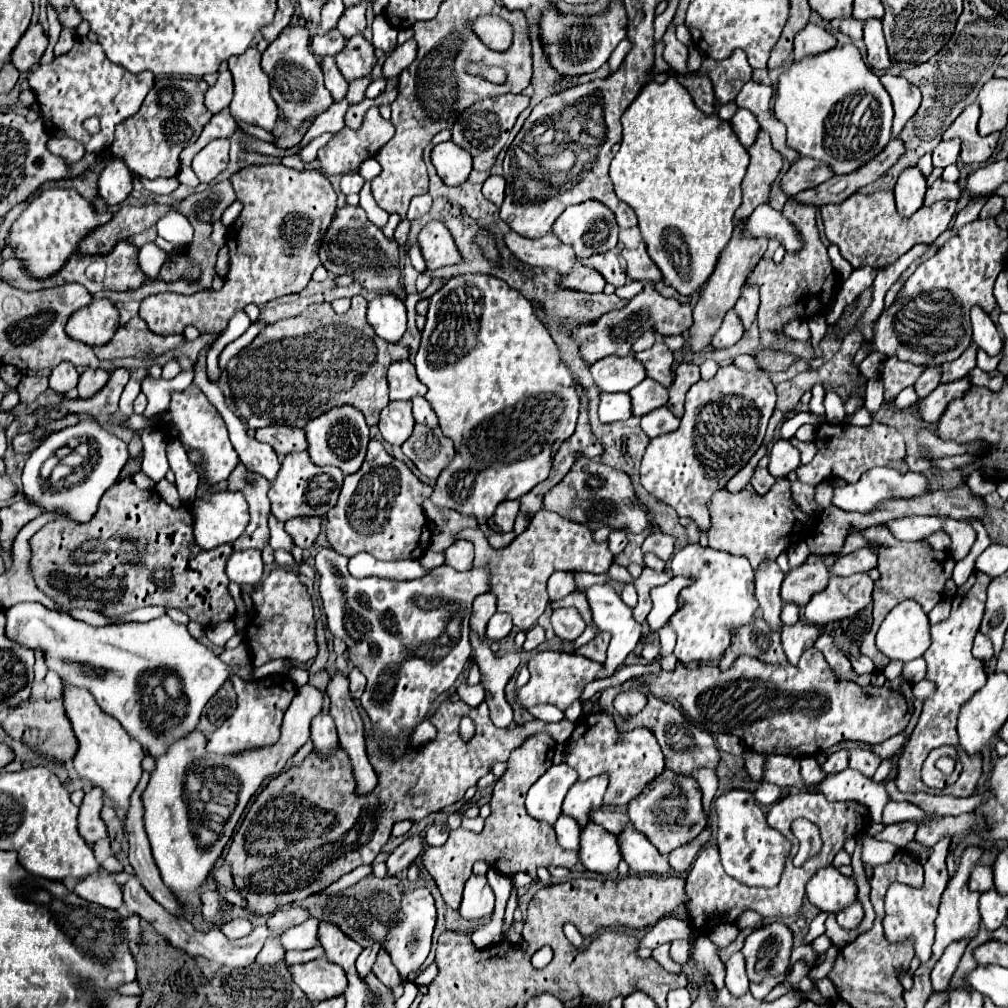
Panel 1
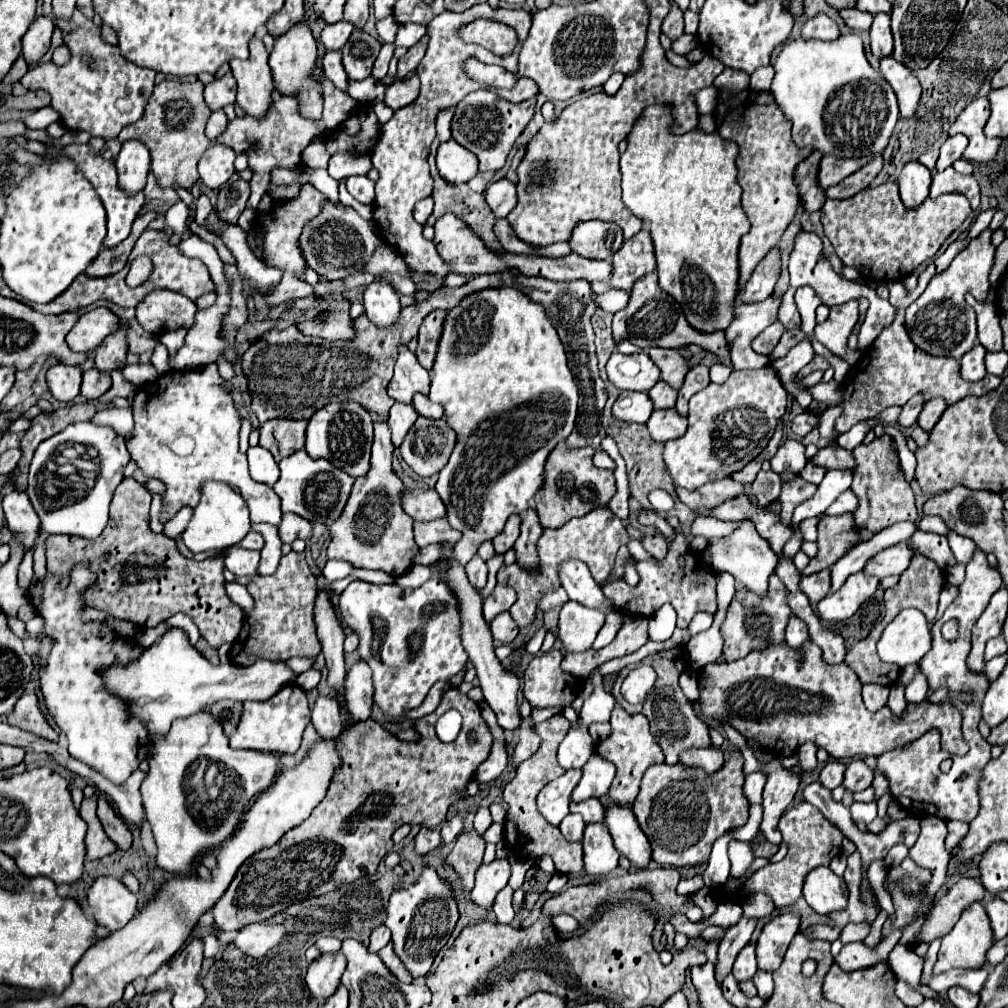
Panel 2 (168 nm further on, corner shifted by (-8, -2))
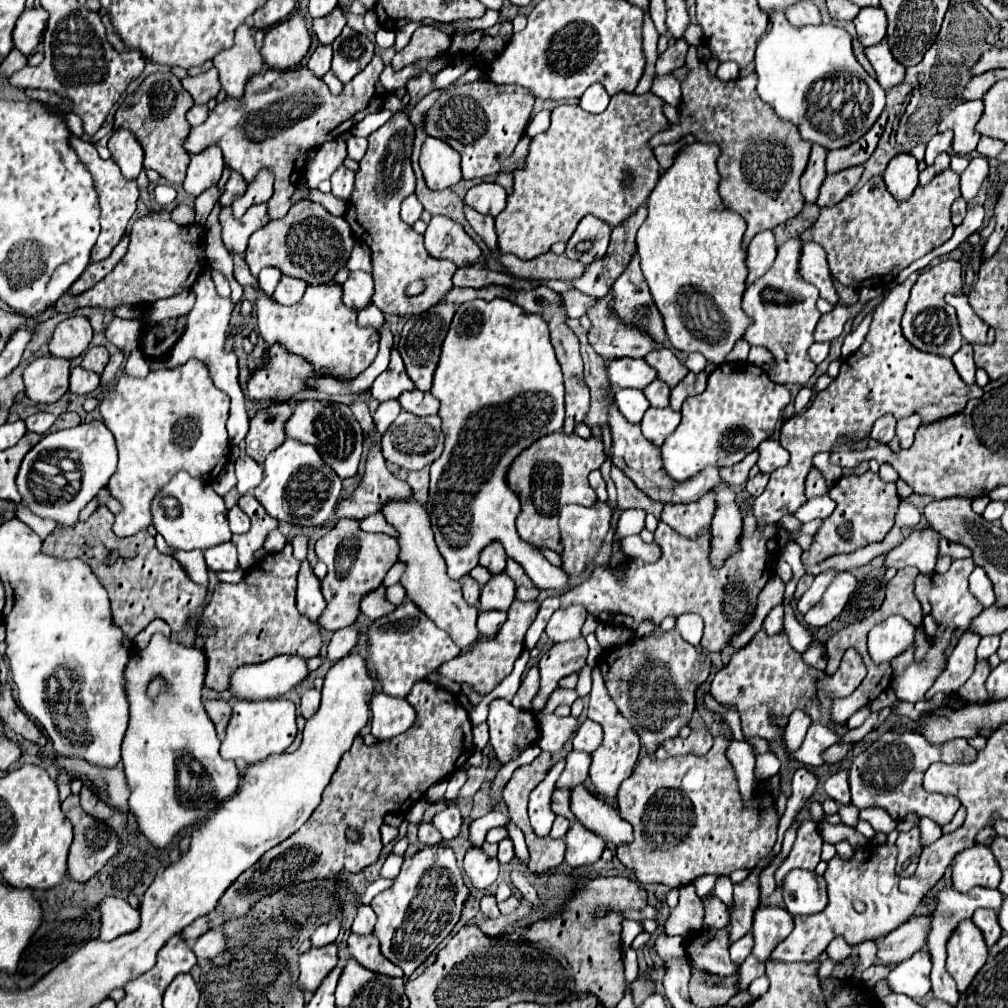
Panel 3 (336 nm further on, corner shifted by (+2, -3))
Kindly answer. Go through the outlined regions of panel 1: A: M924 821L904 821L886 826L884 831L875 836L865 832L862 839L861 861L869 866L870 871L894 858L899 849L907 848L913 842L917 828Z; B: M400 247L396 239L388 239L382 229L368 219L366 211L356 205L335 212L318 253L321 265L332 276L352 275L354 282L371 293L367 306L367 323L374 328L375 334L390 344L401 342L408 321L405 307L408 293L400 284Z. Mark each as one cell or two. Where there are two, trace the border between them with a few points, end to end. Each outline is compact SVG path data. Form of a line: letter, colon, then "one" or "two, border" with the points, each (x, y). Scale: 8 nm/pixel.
A: two, border (875, 835), (877, 838), (889, 841), (899, 848)
B: two, border (372, 296), (377, 293), (390, 293), (404, 302)

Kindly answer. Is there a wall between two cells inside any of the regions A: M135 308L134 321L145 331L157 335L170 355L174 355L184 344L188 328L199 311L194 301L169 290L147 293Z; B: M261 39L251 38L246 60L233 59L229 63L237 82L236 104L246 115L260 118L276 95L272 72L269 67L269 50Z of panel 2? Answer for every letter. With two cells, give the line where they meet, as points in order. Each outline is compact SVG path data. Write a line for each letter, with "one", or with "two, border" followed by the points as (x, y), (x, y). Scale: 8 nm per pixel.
A: two, border (187, 328), (181, 326), (177, 329), (166, 330), (158, 336)
B: one

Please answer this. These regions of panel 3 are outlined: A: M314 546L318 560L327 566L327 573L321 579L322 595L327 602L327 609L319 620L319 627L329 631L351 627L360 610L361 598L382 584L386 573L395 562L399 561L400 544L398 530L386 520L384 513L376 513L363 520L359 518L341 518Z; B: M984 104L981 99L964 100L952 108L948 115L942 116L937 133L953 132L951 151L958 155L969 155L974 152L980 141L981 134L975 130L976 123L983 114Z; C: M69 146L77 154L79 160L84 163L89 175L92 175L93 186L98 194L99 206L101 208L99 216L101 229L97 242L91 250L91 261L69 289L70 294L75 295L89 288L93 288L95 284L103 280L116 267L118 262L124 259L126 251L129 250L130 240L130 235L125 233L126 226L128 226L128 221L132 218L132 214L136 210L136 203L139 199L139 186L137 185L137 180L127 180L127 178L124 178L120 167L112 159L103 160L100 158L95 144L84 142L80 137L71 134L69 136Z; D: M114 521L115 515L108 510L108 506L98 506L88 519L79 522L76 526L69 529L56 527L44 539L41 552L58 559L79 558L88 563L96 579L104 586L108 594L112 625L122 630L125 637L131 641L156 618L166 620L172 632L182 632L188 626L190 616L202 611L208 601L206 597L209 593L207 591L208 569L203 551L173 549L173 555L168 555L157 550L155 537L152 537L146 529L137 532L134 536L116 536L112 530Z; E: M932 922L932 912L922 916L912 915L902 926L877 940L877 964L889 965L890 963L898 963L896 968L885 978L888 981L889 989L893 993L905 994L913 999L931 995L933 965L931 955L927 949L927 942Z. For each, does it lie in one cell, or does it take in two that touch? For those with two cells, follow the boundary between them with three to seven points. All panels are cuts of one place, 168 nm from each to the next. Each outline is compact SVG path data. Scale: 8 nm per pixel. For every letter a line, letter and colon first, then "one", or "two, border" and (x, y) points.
A: two, border (362, 520), (360, 524), (367, 531), (384, 532), (396, 537)
B: one
C: two, border (124, 232), (106, 257), (91, 261)
D: two, border (173, 555), (192, 580), (206, 587)
E: two, border (926, 947), (921, 947), (908, 958), (898, 963)

